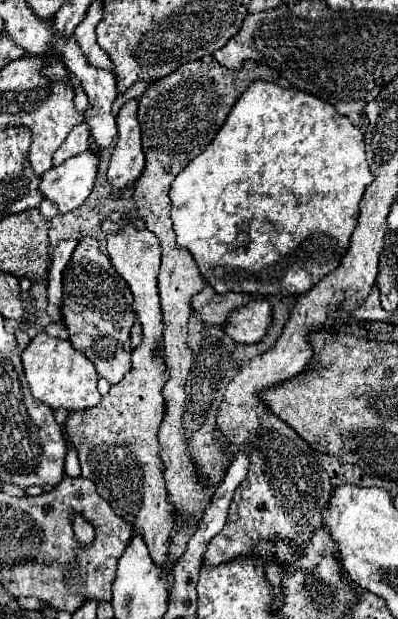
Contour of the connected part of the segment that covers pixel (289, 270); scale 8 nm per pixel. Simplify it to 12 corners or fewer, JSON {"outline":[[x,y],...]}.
{"outline":[[256,81],[172,181],[218,293],[306,293],[372,173],[358,125]]}

